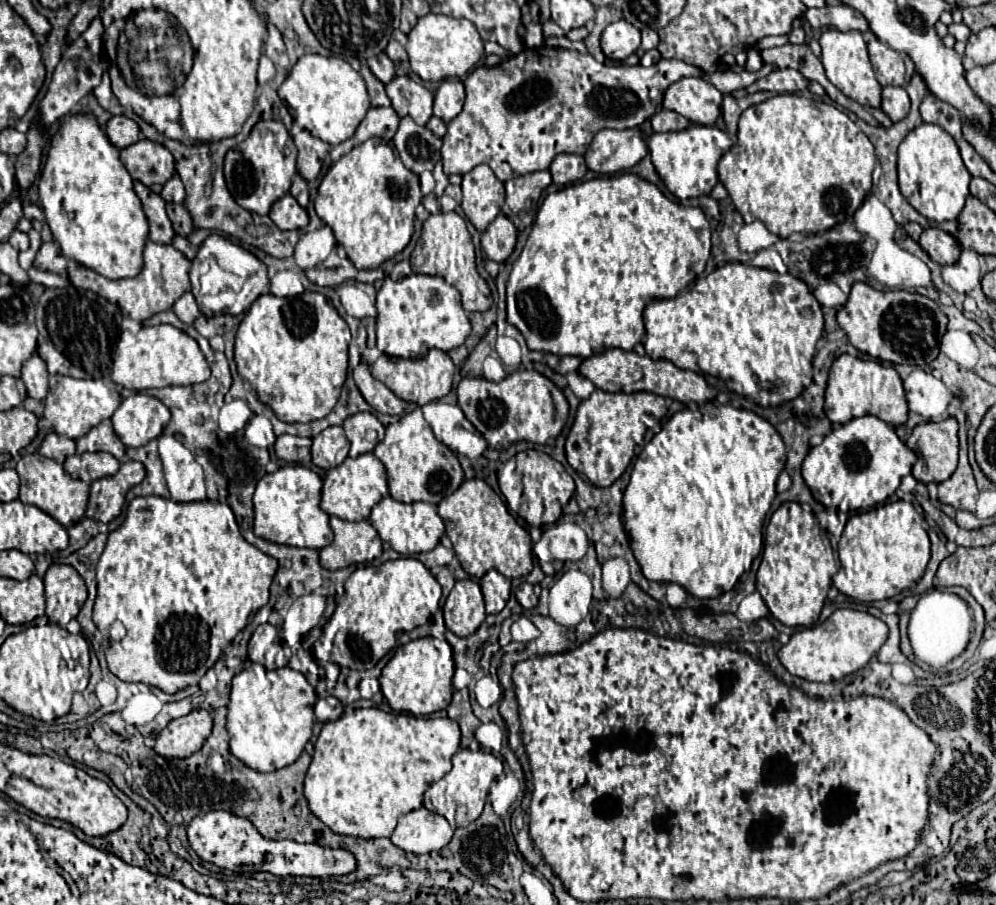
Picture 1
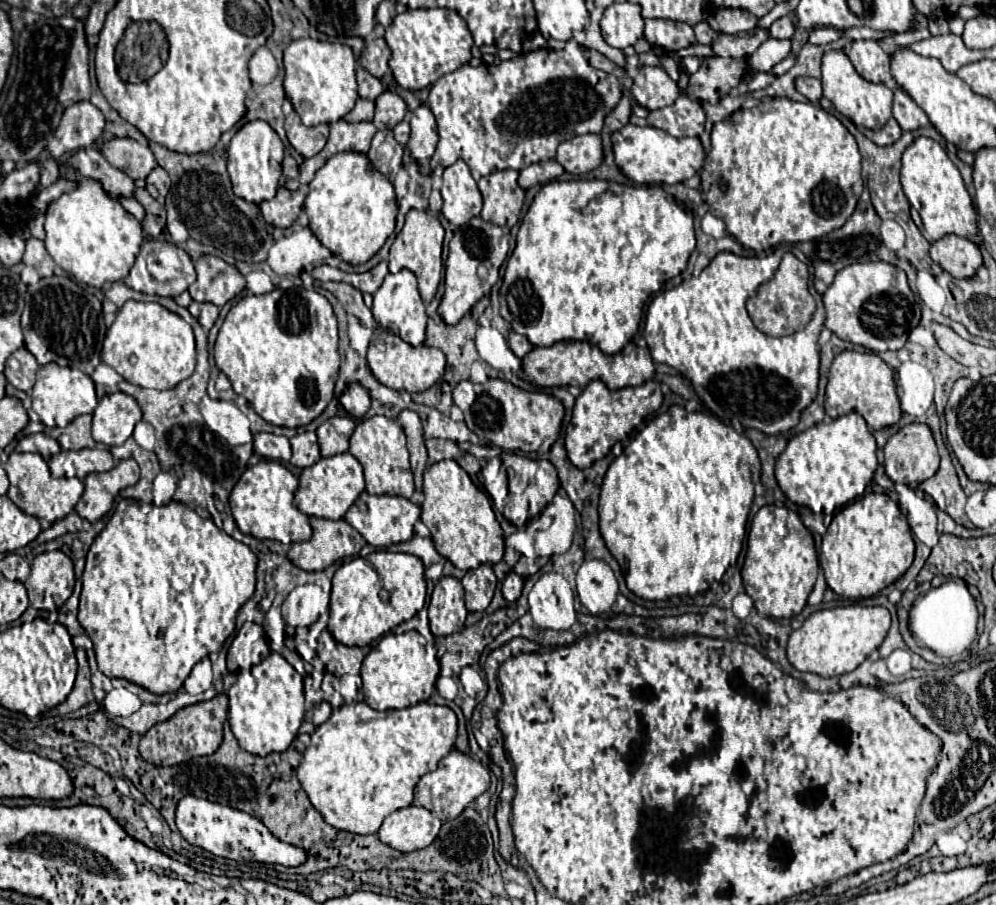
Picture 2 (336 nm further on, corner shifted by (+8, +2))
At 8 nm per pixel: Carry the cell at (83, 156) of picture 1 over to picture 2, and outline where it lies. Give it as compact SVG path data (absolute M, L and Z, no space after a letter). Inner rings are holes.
M74 180L76 188L62 194L46 210L46 250L54 262L78 282L102 288L106 282L118 282L128 276L140 244L142 224L108 196L98 180Z

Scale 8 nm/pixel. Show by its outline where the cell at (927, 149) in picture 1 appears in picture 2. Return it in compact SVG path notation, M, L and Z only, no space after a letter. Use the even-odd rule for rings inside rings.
M920 136L918 140L914 140L914 144L910 144L910 148L906 148L902 156L900 182L908 202L918 210L930 242L940 240L946 234L956 234L962 238L976 236L978 216L972 198L964 186L958 166L948 158L946 150L936 140Z

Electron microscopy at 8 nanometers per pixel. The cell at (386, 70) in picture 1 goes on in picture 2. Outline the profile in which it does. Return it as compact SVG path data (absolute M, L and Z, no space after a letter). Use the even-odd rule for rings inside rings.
M360 64L356 66L356 78L358 78L358 94L362 98L376 100L384 92L380 80L376 76L370 76L370 72L366 72L366 68L362 68Z

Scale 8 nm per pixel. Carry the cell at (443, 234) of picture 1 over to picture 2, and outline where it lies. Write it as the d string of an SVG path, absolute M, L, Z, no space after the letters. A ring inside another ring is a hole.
M410 210L406 214L406 224L404 224L402 232L396 236L396 240L390 248L390 256L388 256L390 272L398 272L402 268L412 270L418 278L418 290L420 290L424 304L430 304L430 300L436 296L438 284L442 280L442 270L444 270L442 242L444 242L444 228L442 228L440 220L432 214L428 214L426 210Z

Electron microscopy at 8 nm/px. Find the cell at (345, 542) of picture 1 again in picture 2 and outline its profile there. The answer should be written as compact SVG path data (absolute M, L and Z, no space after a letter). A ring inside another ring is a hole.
M312 516L310 518L310 524L312 524L312 538L306 540L306 542L298 542L298 544L292 544L290 552L288 552L288 558L302 570L314 570L314 572L320 572L324 568L328 568L330 564L334 564L336 560L342 560L342 558L350 558L350 556L358 556L362 546L366 544L366 540L346 522L346 520L324 520L324 518L316 518Z

